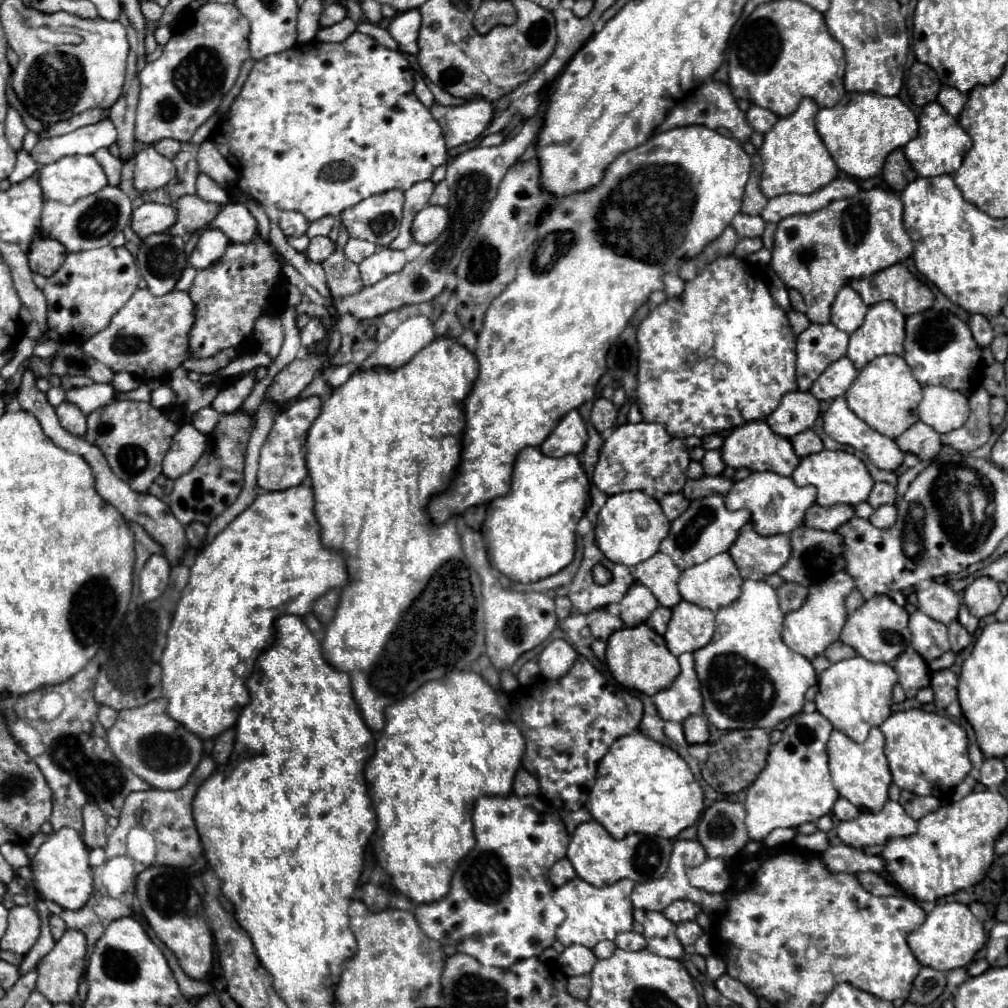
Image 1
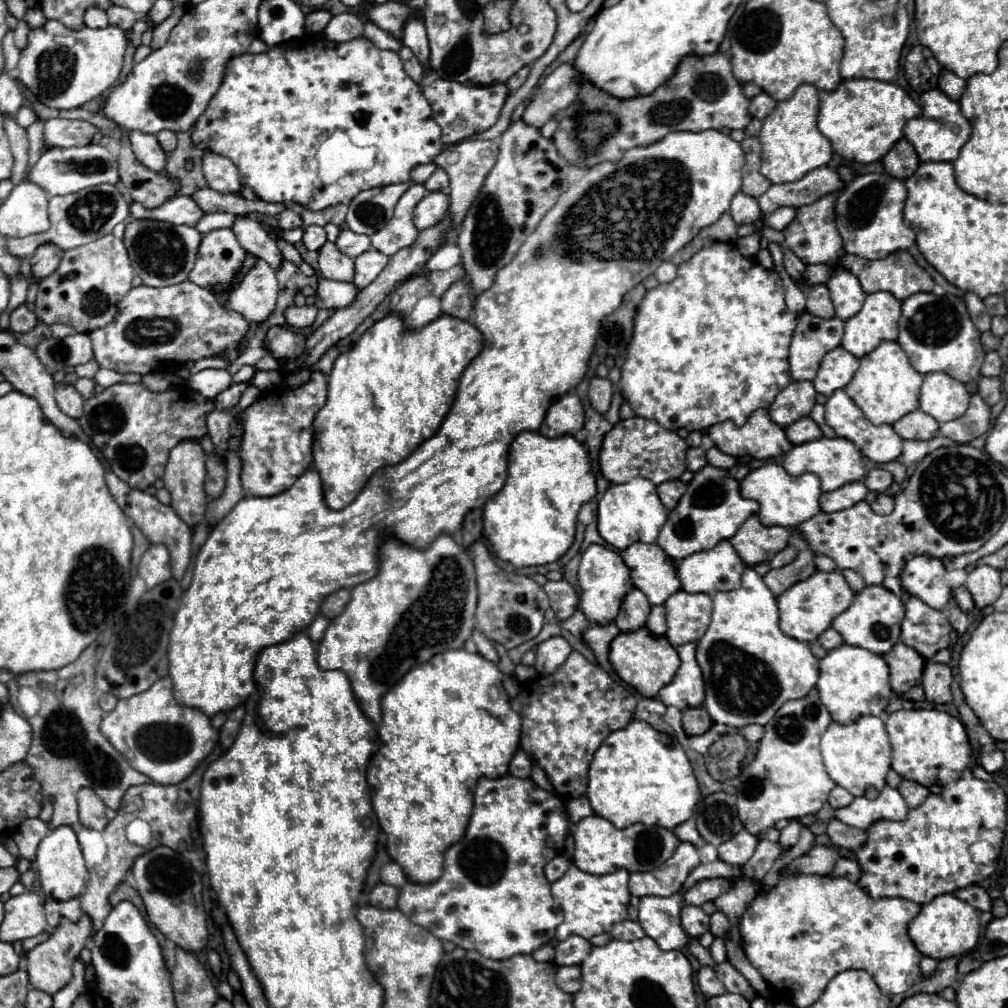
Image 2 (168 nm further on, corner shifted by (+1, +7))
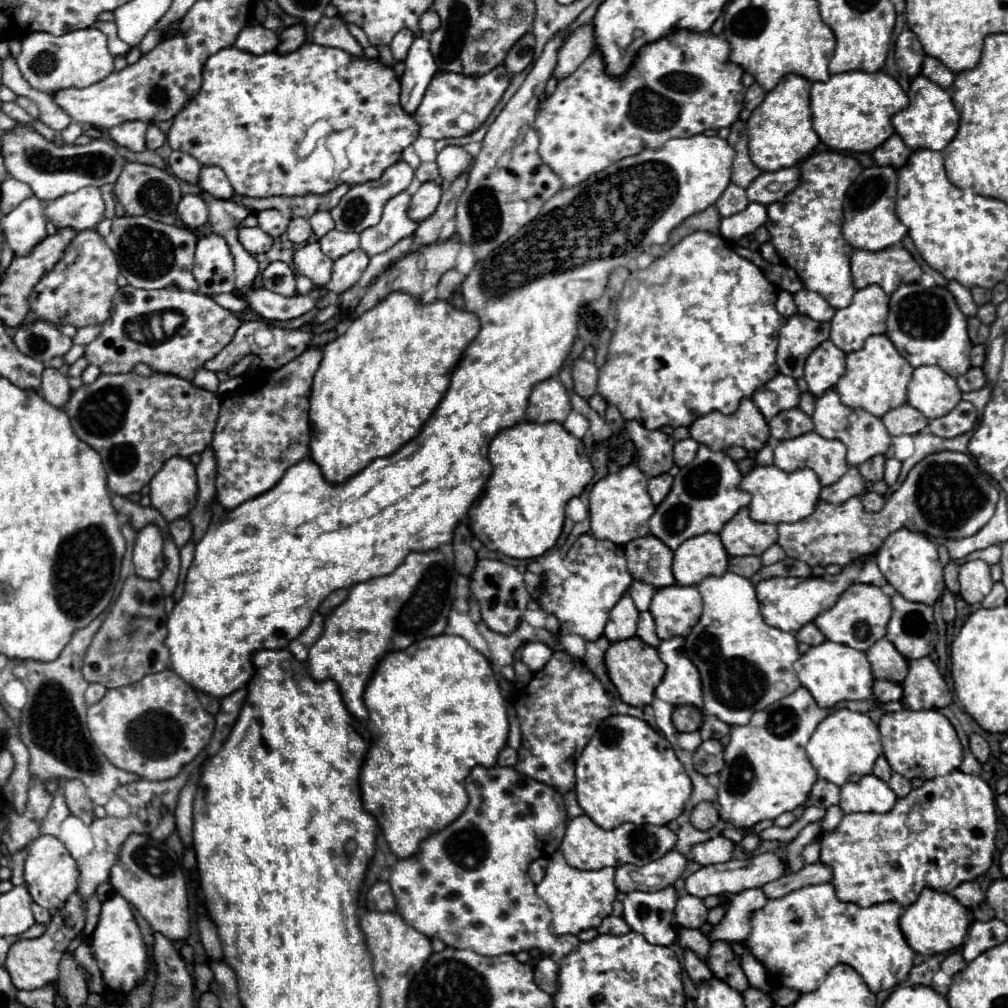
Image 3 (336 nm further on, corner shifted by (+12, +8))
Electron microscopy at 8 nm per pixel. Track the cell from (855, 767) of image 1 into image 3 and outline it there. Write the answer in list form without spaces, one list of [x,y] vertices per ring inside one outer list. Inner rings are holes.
[[[840,708],[832,714],[828,714],[818,728],[814,730],[806,754],[816,768],[818,776],[824,780],[832,780],[836,786],[844,786],[850,778],[850,774],[872,774],[876,758],[882,754],[882,744],[880,744],[880,732],[878,726],[870,720],[870,716],[852,712],[848,708]]]

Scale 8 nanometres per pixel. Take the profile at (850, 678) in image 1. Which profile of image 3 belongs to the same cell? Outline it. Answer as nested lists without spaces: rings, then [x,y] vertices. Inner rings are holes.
[[[824,640],[822,644],[812,646],[806,654],[802,654],[794,662],[794,670],[798,674],[800,684],[810,690],[810,694],[814,696],[814,700],[820,708],[832,708],[844,700],[868,700],[868,698],[872,698],[874,678],[872,678],[866,654],[860,650],[854,650],[850,646]]]

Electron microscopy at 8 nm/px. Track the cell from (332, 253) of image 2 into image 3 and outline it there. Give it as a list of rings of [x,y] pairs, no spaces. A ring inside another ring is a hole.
[[[316,242],[304,244],[296,250],[294,266],[298,274],[308,276],[316,286],[324,286],[332,274],[332,260],[326,254],[322,254]]]

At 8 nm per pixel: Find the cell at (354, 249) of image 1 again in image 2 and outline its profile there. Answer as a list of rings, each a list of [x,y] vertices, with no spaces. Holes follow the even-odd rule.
[[[341,229],[341,235],[339,239],[335,241],[337,249],[349,257],[357,257],[361,253],[365,253],[369,247],[371,247],[371,239],[367,235],[359,235],[359,233],[353,233],[351,229]]]

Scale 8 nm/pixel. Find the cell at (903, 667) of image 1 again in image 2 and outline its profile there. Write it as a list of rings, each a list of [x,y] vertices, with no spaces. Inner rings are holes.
[[[901,641],[891,649],[891,689],[897,695],[907,693],[911,687],[921,683],[925,669],[925,659],[915,653],[915,649],[903,645]]]

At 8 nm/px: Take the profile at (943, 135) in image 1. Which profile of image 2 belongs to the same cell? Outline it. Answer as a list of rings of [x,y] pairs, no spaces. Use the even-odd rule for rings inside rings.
[[[931,89],[925,91],[921,95],[921,117],[907,121],[903,133],[905,139],[911,141],[911,145],[915,147],[919,161],[927,163],[927,161],[955,161],[959,155],[959,149],[967,143],[969,135],[971,135],[971,123],[961,115],[959,103],[951,101],[943,91],[939,89]]]

